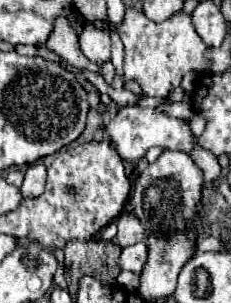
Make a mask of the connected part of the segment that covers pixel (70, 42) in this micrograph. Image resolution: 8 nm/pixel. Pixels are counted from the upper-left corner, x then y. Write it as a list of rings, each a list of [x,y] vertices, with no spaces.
[[[60,17],[54,25],[54,31],[46,43],[46,49],[58,53],[68,65],[78,67],[78,69],[88,69],[96,75],[102,75],[100,65],[92,63],[86,59],[86,55],[82,53],[80,45],[78,45],[78,35],[74,33],[72,25],[68,23],[66,17]]]

